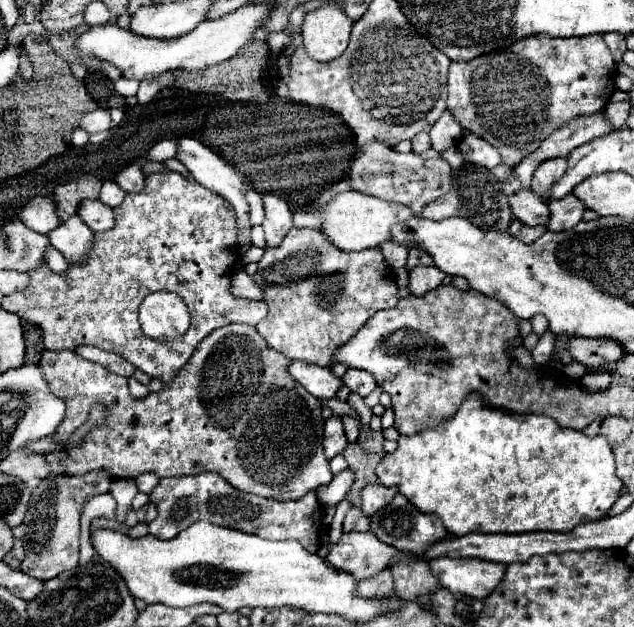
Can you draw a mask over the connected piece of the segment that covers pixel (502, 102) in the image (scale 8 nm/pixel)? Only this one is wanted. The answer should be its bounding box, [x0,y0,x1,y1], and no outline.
[446,34,618,168]

